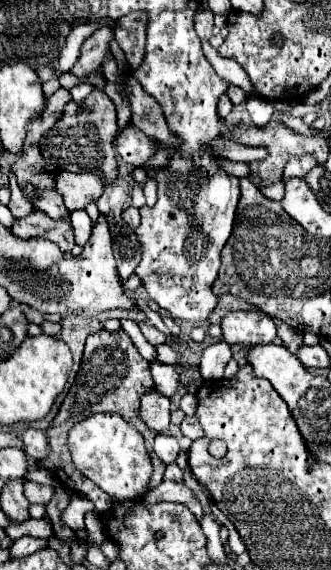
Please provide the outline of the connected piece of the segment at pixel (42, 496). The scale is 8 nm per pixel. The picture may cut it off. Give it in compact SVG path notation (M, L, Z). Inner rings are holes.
M26 482L24 494L26 494L26 498L30 498L32 504L48 504L54 496L54 486L42 486L42 484L34 484L34 482Z

